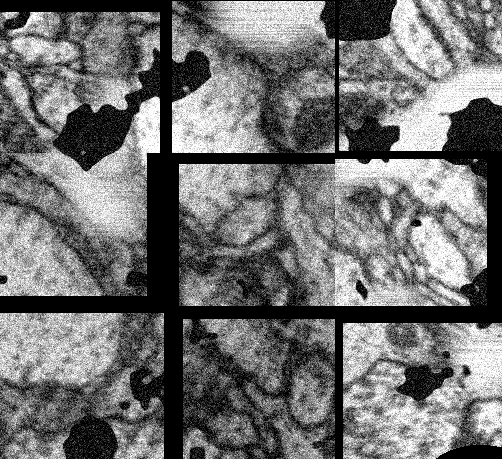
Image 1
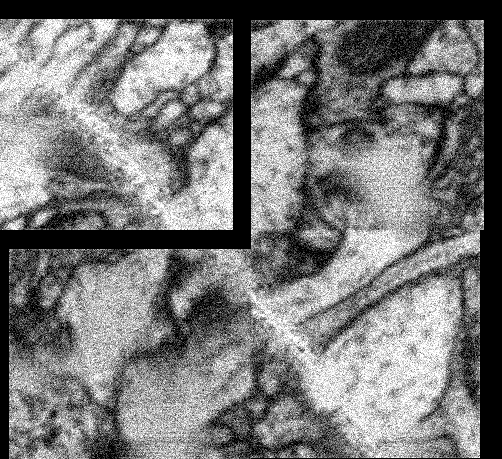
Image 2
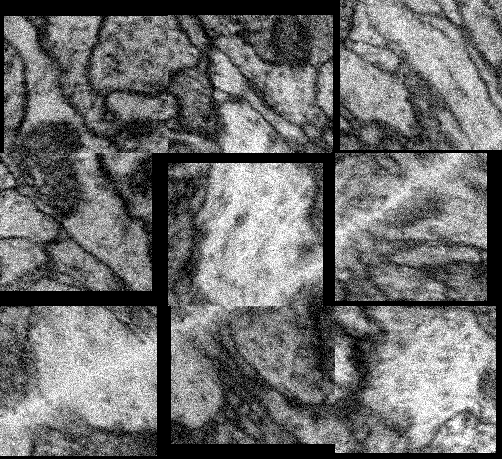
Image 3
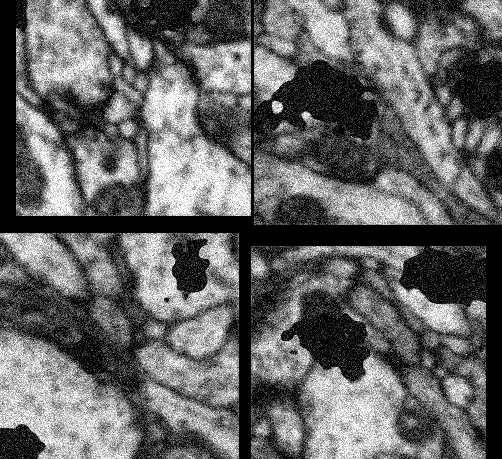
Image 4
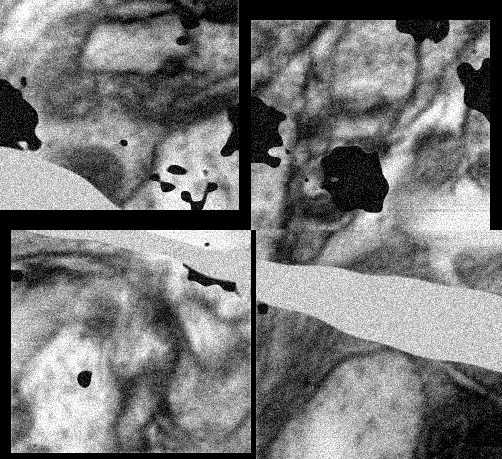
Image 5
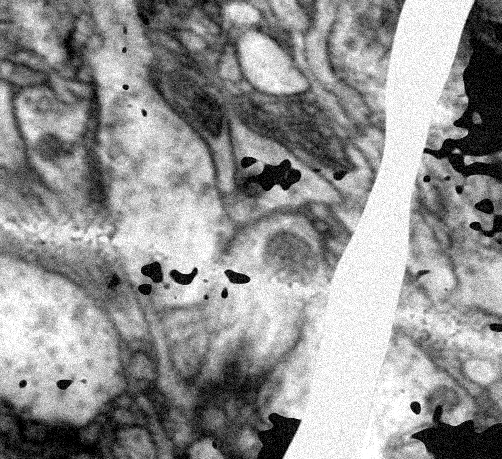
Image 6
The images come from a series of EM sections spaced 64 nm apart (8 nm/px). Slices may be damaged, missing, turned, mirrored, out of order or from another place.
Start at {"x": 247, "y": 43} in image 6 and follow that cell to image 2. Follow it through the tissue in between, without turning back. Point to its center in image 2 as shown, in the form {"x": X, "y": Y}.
{"x": 187, "y": 49}

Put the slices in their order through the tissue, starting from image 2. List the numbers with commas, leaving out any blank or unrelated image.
2, 1, 3, 5, 4, 6

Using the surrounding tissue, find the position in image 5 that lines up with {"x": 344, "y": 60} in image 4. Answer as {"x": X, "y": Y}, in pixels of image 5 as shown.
{"x": 67, "y": 4}

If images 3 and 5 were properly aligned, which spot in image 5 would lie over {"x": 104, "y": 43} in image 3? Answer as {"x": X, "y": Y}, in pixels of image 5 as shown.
{"x": 411, "y": 52}

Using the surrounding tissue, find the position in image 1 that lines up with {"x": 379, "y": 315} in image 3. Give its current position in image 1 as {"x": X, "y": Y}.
{"x": 312, "y": 267}

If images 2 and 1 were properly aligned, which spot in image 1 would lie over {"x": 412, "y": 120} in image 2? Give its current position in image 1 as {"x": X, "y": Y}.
{"x": 45, "y": 76}

